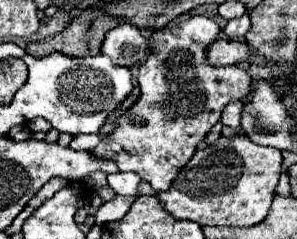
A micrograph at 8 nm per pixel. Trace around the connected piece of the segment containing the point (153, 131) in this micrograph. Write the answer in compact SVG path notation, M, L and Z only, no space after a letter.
M191 17L173 29L159 29L151 35L151 55L139 69L139 101L119 117L115 131L93 151L97 157L113 159L119 171L133 171L147 181L155 193L167 191L177 173L193 157L197 143L221 119L225 105L247 99L251 77L247 71L229 65L213 67L207 61L207 47L217 39L219 25L209 17Z

